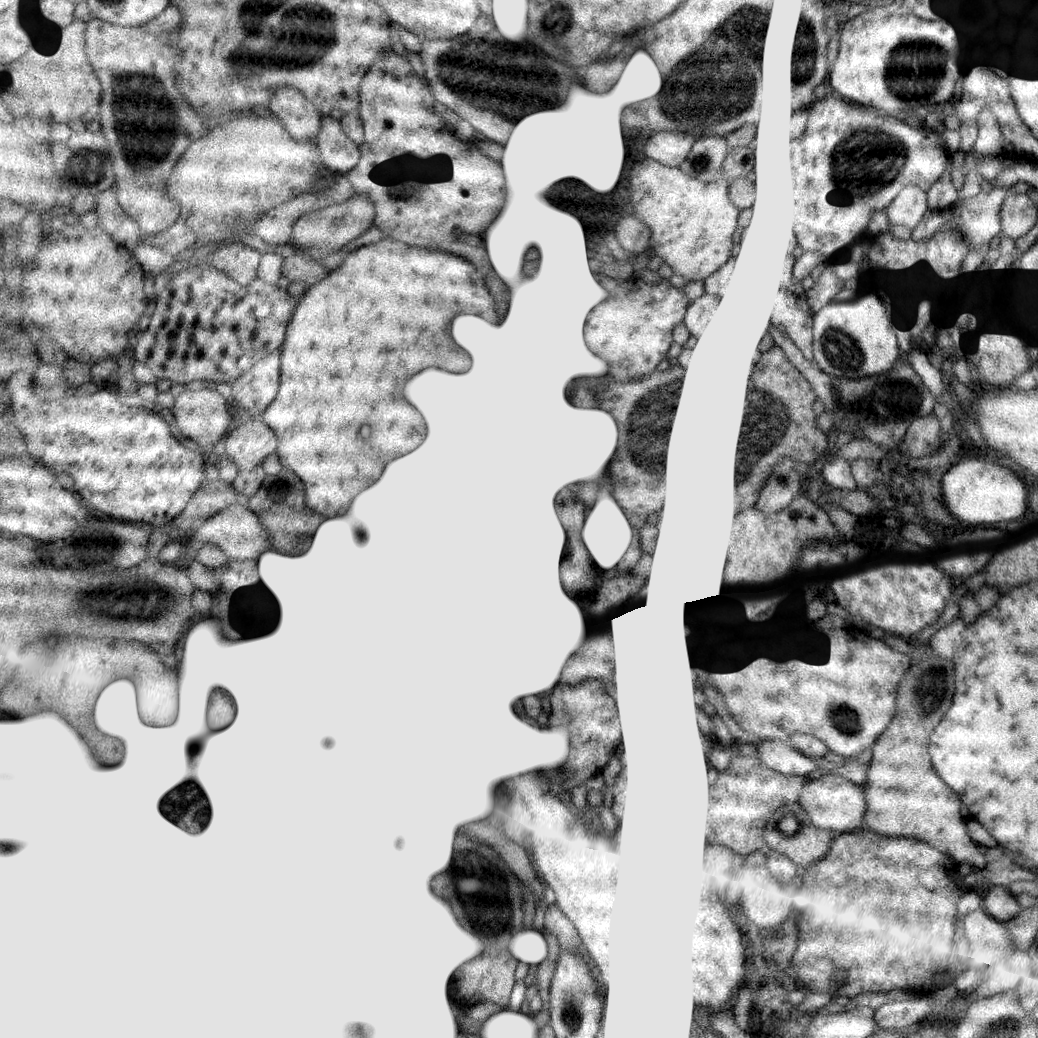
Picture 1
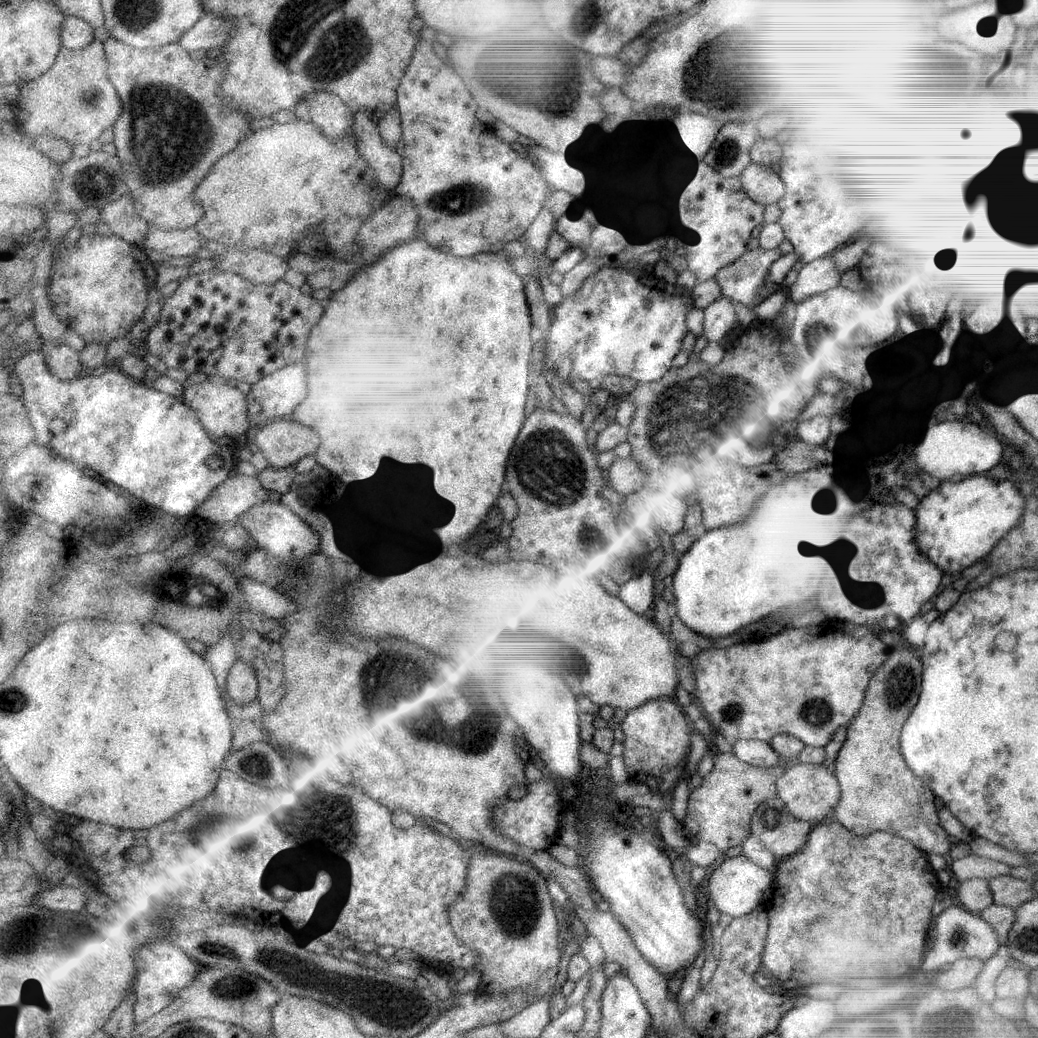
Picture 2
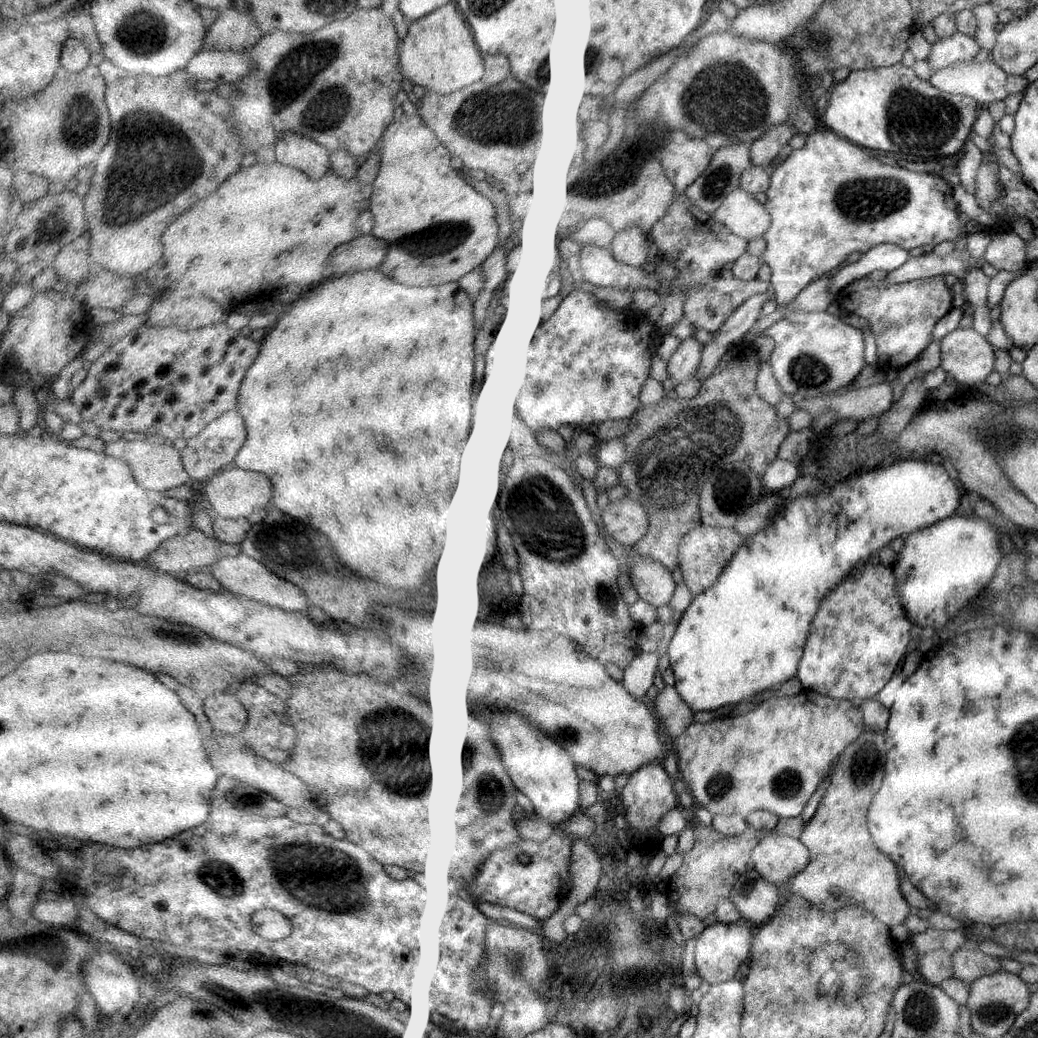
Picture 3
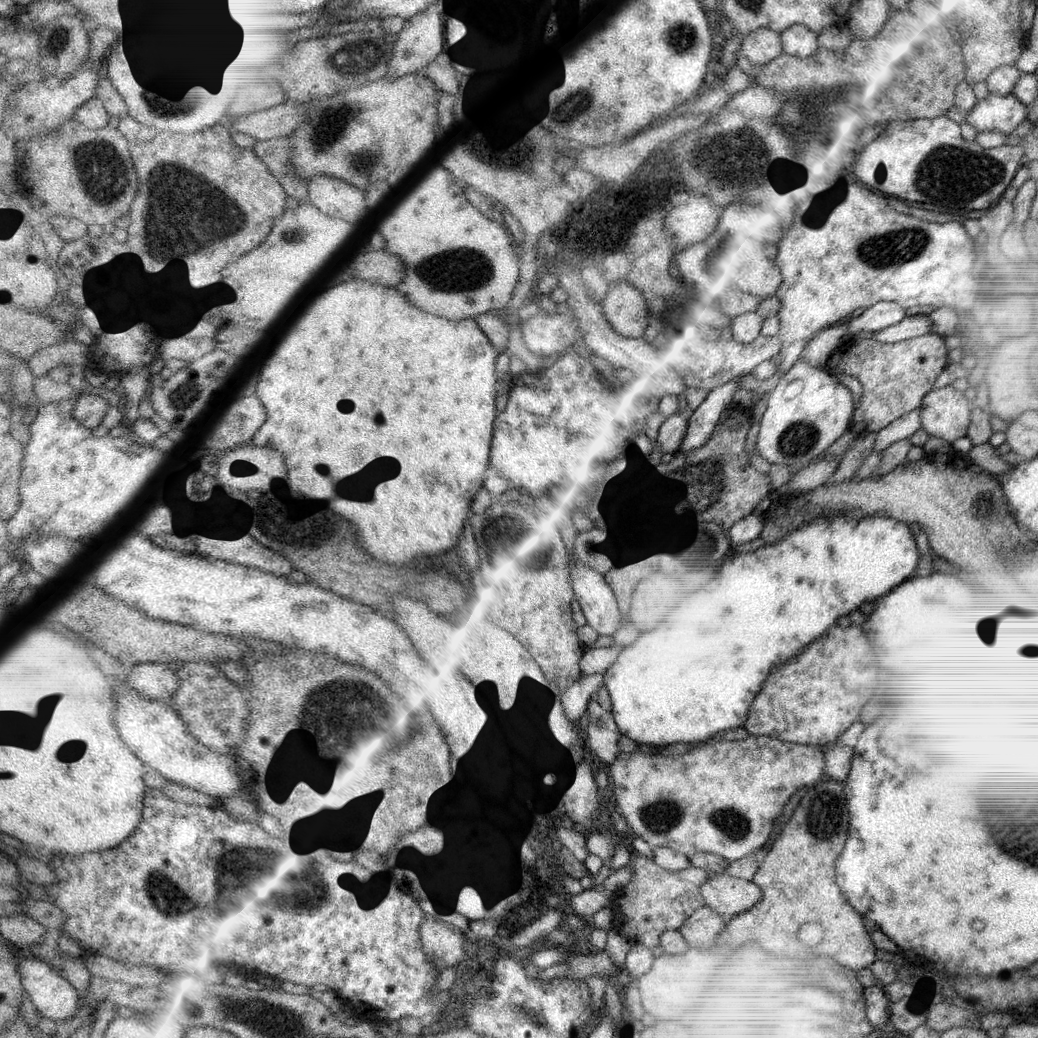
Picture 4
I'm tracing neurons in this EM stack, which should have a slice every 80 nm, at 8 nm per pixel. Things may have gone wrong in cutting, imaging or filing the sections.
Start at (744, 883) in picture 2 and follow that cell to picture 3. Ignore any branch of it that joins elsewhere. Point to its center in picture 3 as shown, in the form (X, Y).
(719, 953)

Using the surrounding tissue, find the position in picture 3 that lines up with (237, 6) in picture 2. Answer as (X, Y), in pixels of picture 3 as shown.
(231, 49)

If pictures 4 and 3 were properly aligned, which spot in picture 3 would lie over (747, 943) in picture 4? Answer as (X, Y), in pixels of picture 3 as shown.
(792, 902)

